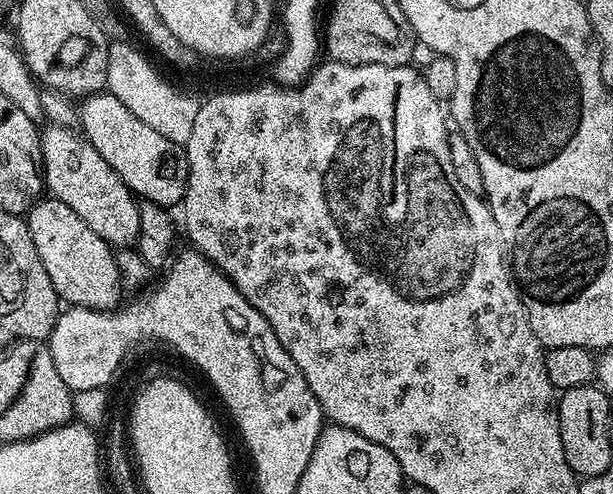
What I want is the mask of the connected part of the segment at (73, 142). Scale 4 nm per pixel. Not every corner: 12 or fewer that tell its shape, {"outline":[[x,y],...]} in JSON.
{"outline":[[40,135],[47,193],[109,246],[135,247],[140,202],[87,138]]}

